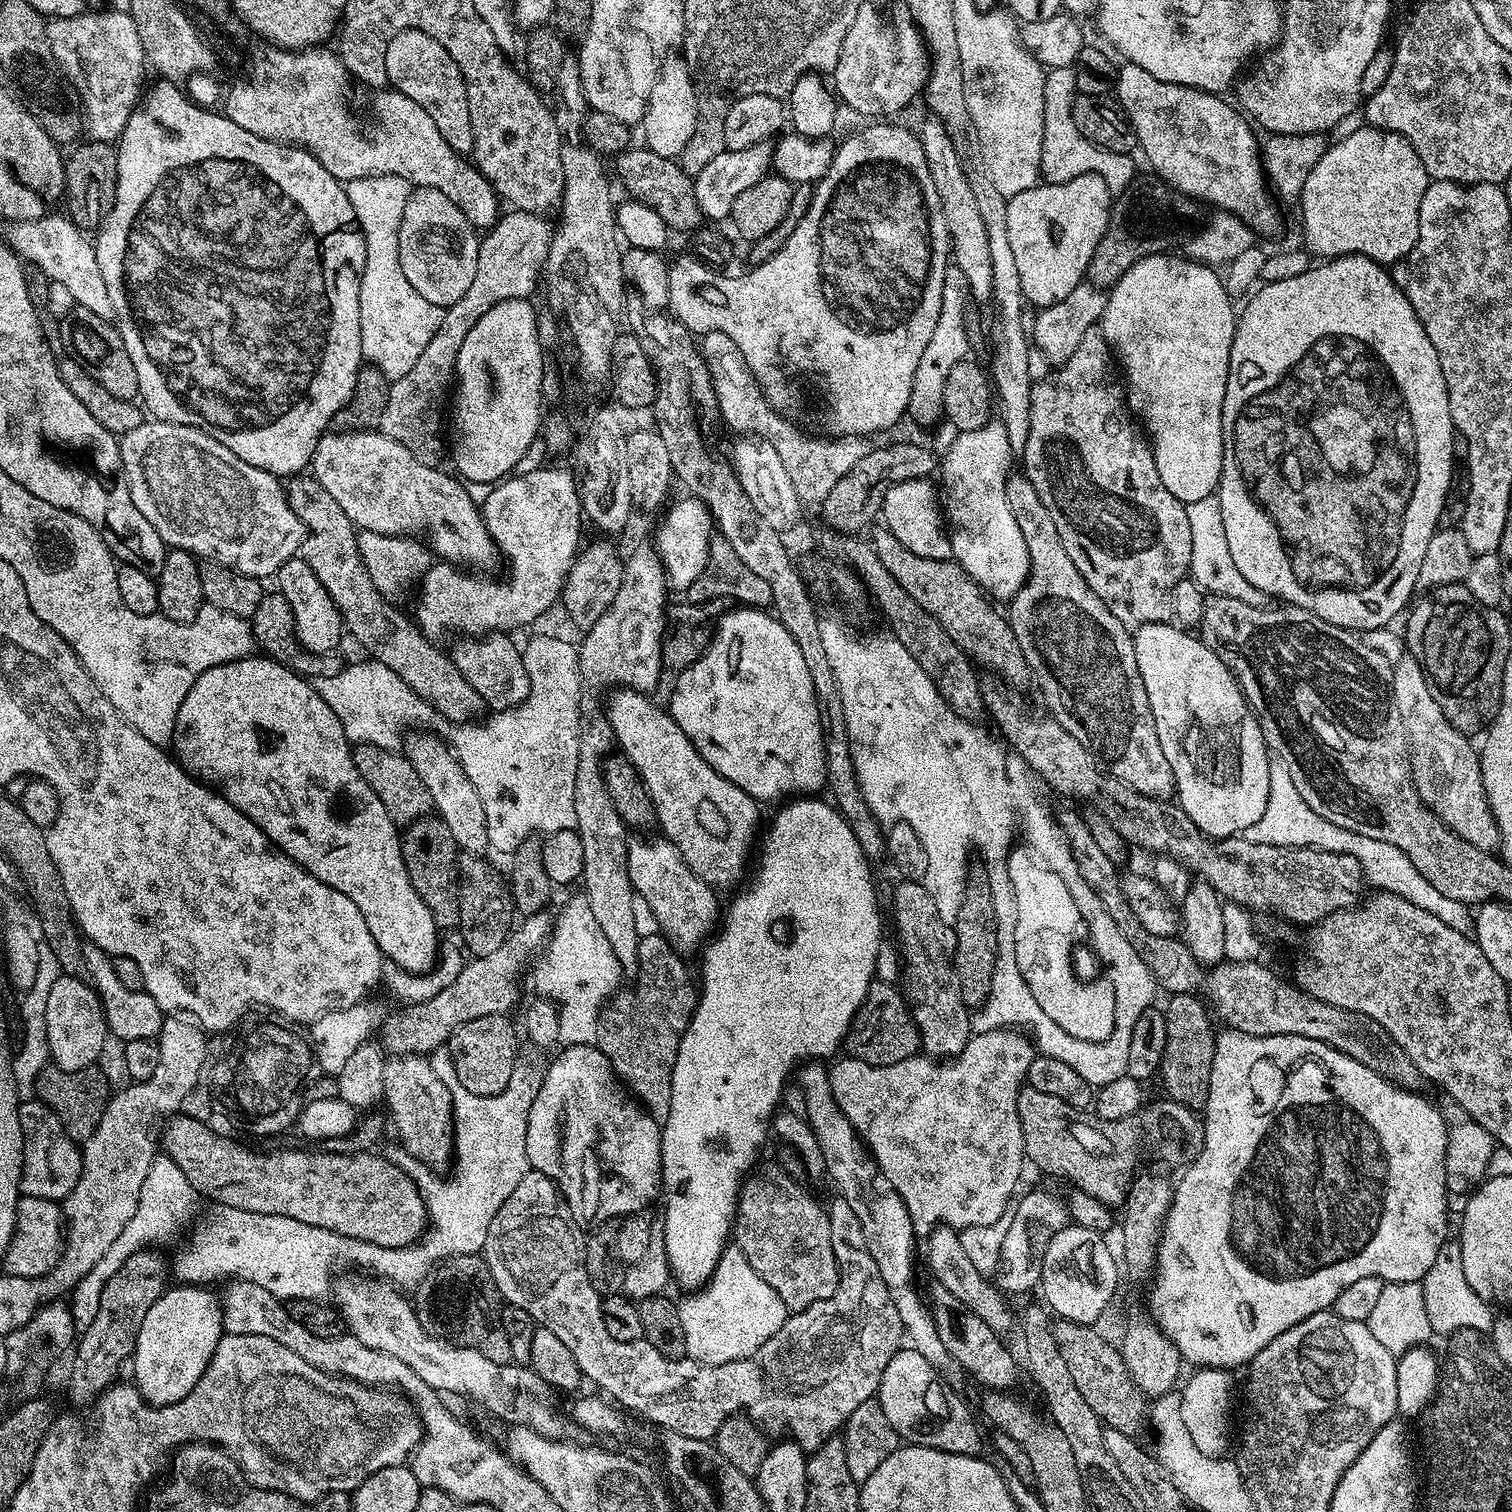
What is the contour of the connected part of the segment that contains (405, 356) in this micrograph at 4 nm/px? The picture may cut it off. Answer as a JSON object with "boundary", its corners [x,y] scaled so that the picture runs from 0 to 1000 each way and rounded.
{"boundary":[[[243,116],[236,119],[231,119],[229,126],[231,131],[231,136],[234,136],[235,146],[242,160],[242,176],[238,185],[238,220],[239,221],[239,234],[241,238],[247,243],[253,245],[257,252],[266,250],[276,239],[279,231],[287,224],[290,216],[292,213],[294,204],[287,202],[269,187],[269,181],[266,180],[266,173],[263,167],[263,152],[266,149],[266,142],[269,142],[269,134],[271,131],[273,122],[263,116]]]}

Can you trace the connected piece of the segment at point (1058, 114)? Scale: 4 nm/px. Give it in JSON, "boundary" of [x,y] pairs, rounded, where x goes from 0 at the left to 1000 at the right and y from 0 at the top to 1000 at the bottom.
{"boundary":[[[694,45],[690,51],[690,85],[689,86],[689,104],[688,116],[694,122],[702,122],[713,118],[713,115],[723,114],[731,120],[733,127],[740,128],[747,124],[751,115],[749,103],[742,101],[735,101],[733,98],[721,94],[713,86],[709,77],[709,67],[712,65],[712,46]]]}

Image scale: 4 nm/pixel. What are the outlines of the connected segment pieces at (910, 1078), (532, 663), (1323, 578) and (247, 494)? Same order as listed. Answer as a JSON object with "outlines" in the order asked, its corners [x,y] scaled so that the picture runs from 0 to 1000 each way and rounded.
{"outlines":[[[[661,680],[654,683],[646,683],[641,688],[640,691],[633,698],[619,700],[613,697],[606,697],[599,700],[597,702],[591,702],[589,705],[578,705],[575,702],[564,701],[563,700],[554,700],[553,704],[550,704],[550,723],[560,739],[565,745],[567,751],[569,752],[572,760],[575,763],[581,777],[587,780],[587,785],[593,788],[602,803],[602,808],[604,811],[606,818],[613,818],[622,810],[637,813],[644,811],[655,811],[660,808],[667,801],[671,792],[673,790],[672,785],[675,783],[675,777],[679,773],[677,764],[677,753],[676,753],[676,742],[673,737],[673,724],[678,719],[681,702],[684,698],[684,690],[677,682],[671,680]]],[[[354,421],[345,429],[348,446],[352,452],[351,459],[347,462],[347,465],[342,468],[334,468],[325,472],[321,479],[313,479],[314,478],[302,478],[299,481],[300,484],[295,487],[296,491],[302,499],[302,503],[306,507],[306,509],[313,517],[313,522],[316,522],[316,528],[319,528],[321,536],[321,546],[323,547],[323,560],[327,564],[334,563],[338,565],[347,556],[353,552],[362,552],[380,548],[381,539],[380,538],[380,517],[382,512],[382,491],[384,490],[384,480],[385,478],[385,450],[384,449],[384,432],[380,425],[372,423],[370,421]]],[[[903,169],[876,171],[856,184],[834,187],[825,198],[823,206],[821,204],[819,207],[816,226],[813,229],[811,263],[808,269],[810,308],[806,327],[813,369],[816,369],[819,380],[821,380],[827,388],[835,390],[840,396],[844,396],[845,394],[845,397],[866,403],[866,406],[872,406],[872,409],[882,414],[901,419],[920,413],[921,409],[932,401],[934,392],[937,391],[938,377],[943,361],[946,361],[946,356],[952,347],[952,338],[962,317],[962,284],[951,231],[948,231],[948,226],[946,226],[938,208],[935,208],[931,192],[922,187],[916,175]]],[[[108,278],[94,280],[89,284],[83,286],[81,288],[79,289],[79,292],[79,302],[82,306],[82,315],[85,319],[86,329],[89,332],[89,335],[91,335],[91,337],[94,337],[94,343],[97,343],[97,345],[99,345],[99,348],[102,348],[102,351],[104,351],[104,353],[108,356],[109,360],[112,363],[120,362],[126,365],[130,369],[134,369],[136,371],[142,373],[146,373],[157,380],[163,380],[171,384],[176,383],[175,382],[177,380],[179,382],[182,380],[186,374],[198,366],[202,353],[202,347],[194,340],[194,337],[190,332],[188,322],[186,320],[185,315],[181,314],[180,312],[175,312],[172,309],[165,308],[160,303],[157,303],[157,300],[155,300],[155,298],[149,298],[149,295],[147,295],[147,292],[144,292],[141,288],[136,287],[132,283],[120,282],[120,280],[110,280]]]]}

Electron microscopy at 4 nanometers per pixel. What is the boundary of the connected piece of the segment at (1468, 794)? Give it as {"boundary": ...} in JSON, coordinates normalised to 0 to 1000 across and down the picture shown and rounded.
{"boundary":[[[929,433],[921,442],[921,461],[925,467],[925,472],[927,472],[927,480],[931,486],[931,496],[934,501],[934,517],[940,528],[940,530],[949,540],[959,546],[970,557],[978,560],[978,562],[989,564],[992,560],[991,544],[988,544],[988,538],[985,536],[985,530],[983,528],[983,520],[980,520],[980,509],[977,495],[974,495],[974,490],[965,484],[954,472],[954,467],[948,464],[948,459],[946,459],[946,454],[942,448],[942,441],[933,433]]]}

